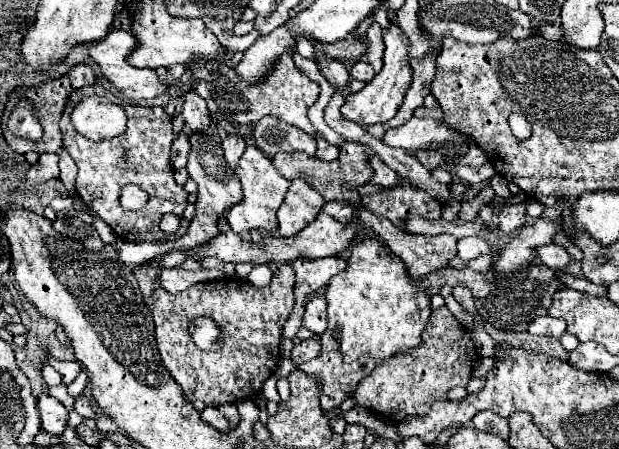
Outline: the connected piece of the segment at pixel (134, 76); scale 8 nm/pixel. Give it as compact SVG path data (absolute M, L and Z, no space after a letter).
M109 31L109 35L95 43L95 45L89 45L89 53L91 57L95 59L95 63L99 65L101 73L107 77L109 83L113 83L117 87L117 91L121 91L127 99L135 99L135 101L141 101L141 99L153 99L153 97L159 97L163 93L169 91L169 85L157 75L155 69L137 69L133 65L127 63L127 57L137 49L137 39L133 37L133 33L129 31Z

